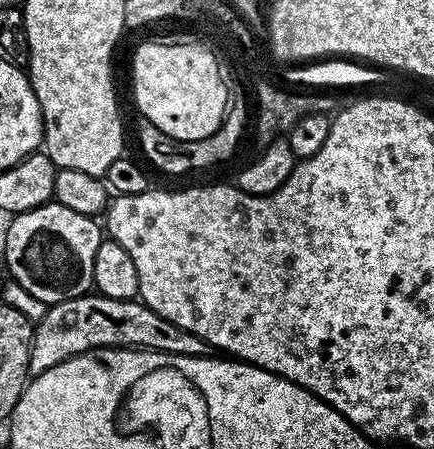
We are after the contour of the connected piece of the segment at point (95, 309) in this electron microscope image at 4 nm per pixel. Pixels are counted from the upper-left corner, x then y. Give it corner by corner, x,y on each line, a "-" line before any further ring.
90,293
50,306
36,322
31,337
30,374
44,373
67,358
101,348
148,348
186,357
208,356
211,351
201,338
161,318
138,300
115,300

